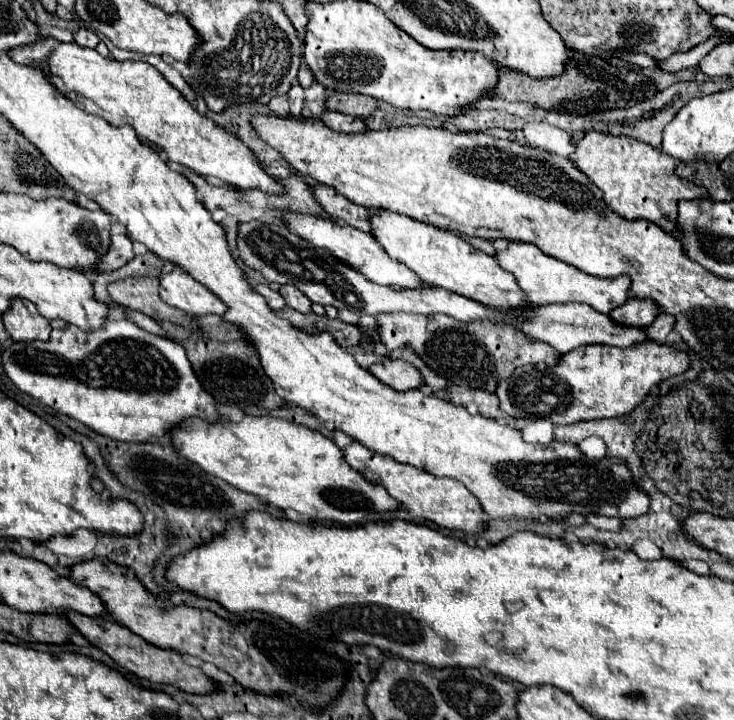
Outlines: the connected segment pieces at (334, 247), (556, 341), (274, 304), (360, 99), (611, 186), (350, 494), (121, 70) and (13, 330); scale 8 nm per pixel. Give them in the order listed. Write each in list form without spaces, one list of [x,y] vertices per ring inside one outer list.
[[[285,213],[287,217],[287,225],[291,227],[293,233],[301,235],[303,239],[307,239],[311,245],[317,245],[321,249],[327,249],[329,253],[333,253],[333,257],[337,257],[339,261],[345,261],[349,267],[361,271],[365,277],[369,277],[373,283],[381,283],[381,285],[391,285],[391,287],[405,287],[405,289],[419,289],[419,287],[433,287],[425,281],[421,281],[405,263],[393,259],[387,255],[387,251],[377,243],[377,239],[369,233],[363,233],[359,229],[353,229],[351,225],[341,225],[341,223],[333,223],[329,219],[321,219],[321,217],[309,217],[309,215],[299,215],[293,217],[289,213]]]
[[[581,303],[533,307],[533,317],[529,317],[529,321],[507,321],[507,323],[511,323],[517,329],[525,329],[525,333],[529,333],[529,337],[537,337],[539,341],[553,345],[559,353],[567,353],[569,349],[575,349],[577,345],[587,345],[587,343],[633,347],[633,345],[641,345],[649,339],[643,327],[619,325],[609,315],[603,315],[603,313],[595,311],[593,307],[581,305]]]
[[[257,285],[257,287],[255,287],[255,291],[257,291],[259,295],[263,295],[263,297],[265,297],[265,301],[269,303],[269,307],[271,307],[271,309],[275,309],[275,311],[277,311],[277,309],[283,309],[283,307],[285,307],[285,299],[283,299],[277,291],[271,291],[271,289],[269,289],[269,285]]]
[[[331,91],[327,97],[327,109],[331,111],[341,111],[347,115],[355,115],[361,119],[367,119],[377,107],[377,101],[369,95],[361,93],[341,93],[341,91]]]
[[[589,131],[575,145],[577,145],[577,151],[569,159],[583,173],[587,173],[587,177],[603,191],[605,203],[625,219],[647,219],[647,221],[653,221],[655,225],[659,225],[667,233],[677,233],[677,203],[681,199],[703,199],[709,195],[703,187],[697,187],[691,181],[685,181],[675,175],[677,161],[673,157],[669,157],[669,155],[661,153],[659,149],[655,149],[647,143],[641,143],[633,137],[625,137],[625,135],[615,137],[615,135],[607,135],[607,133],[599,133],[599,131]]]
[[[243,417],[241,423],[229,419],[209,425],[189,421],[185,429],[171,433],[177,451],[201,465],[207,473],[229,481],[229,485],[267,499],[279,509],[293,509],[313,519],[329,519],[345,525],[359,523],[365,513],[385,513],[401,509],[385,487],[367,481],[347,465],[343,451],[321,433],[275,417]]]
[[[79,27],[75,31],[75,43],[61,43],[53,37],[45,37],[29,47],[13,49],[13,59],[45,65],[53,85],[57,85],[61,93],[79,101],[85,111],[109,119],[111,125],[133,125],[137,137],[163,149],[169,155],[169,161],[181,163],[203,177],[219,177],[243,191],[257,187],[267,195],[283,195],[283,187],[265,171],[265,165],[255,153],[233,133],[197,113],[191,103],[157,73],[157,69],[143,61],[115,61],[101,57],[93,49],[97,43],[99,37],[95,31]]]
[[[13,301],[11,309],[3,313],[3,321],[15,341],[49,341],[51,325],[29,301]]]

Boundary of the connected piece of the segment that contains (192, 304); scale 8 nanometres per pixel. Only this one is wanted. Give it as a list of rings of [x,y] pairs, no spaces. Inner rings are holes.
[[[175,269],[173,273],[163,273],[159,277],[161,287],[161,299],[165,299],[165,303],[185,311],[191,317],[201,317],[201,315],[223,315],[227,309],[227,305],[219,299],[213,297],[213,293],[201,285],[199,281],[195,281],[189,273]]]

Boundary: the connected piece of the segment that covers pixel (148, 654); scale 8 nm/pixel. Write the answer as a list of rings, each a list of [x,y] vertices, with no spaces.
[[[67,611],[67,617],[79,629],[79,633],[83,637],[87,637],[93,645],[97,645],[113,661],[117,661],[119,665],[123,665],[125,669],[129,669],[131,673],[135,673],[135,675],[139,675],[139,677],[143,677],[147,681],[153,681],[153,683],[169,683],[169,685],[177,687],[179,691],[197,693],[197,695],[213,693],[217,689],[215,679],[207,677],[201,671],[201,667],[193,667],[193,665],[185,663],[179,651],[155,647],[155,645],[147,643],[143,637],[139,637],[137,633],[133,633],[127,627],[119,625],[117,621],[111,621],[111,617],[87,617],[87,615],[81,615],[81,613],[75,613],[75,611]]]

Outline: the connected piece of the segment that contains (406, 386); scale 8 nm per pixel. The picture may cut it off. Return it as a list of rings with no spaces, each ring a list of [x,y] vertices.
[[[387,359],[383,363],[375,363],[369,367],[369,371],[383,381],[385,385],[397,389],[397,391],[409,391],[409,389],[419,389],[423,385],[421,373],[405,361],[395,361]]]

